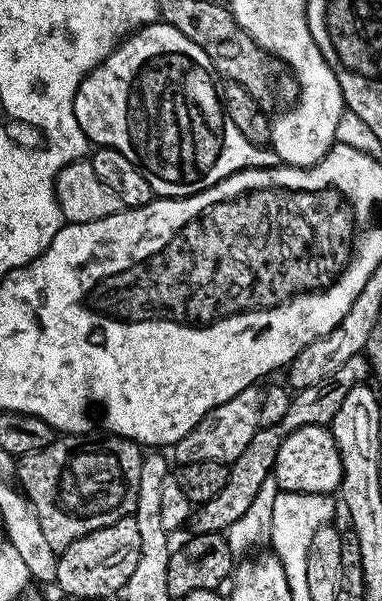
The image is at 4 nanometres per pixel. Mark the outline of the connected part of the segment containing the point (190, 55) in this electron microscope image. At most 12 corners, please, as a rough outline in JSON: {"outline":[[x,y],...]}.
{"outline":[[157,20],[79,84],[77,123],[152,194],[280,164],[209,55]]}

